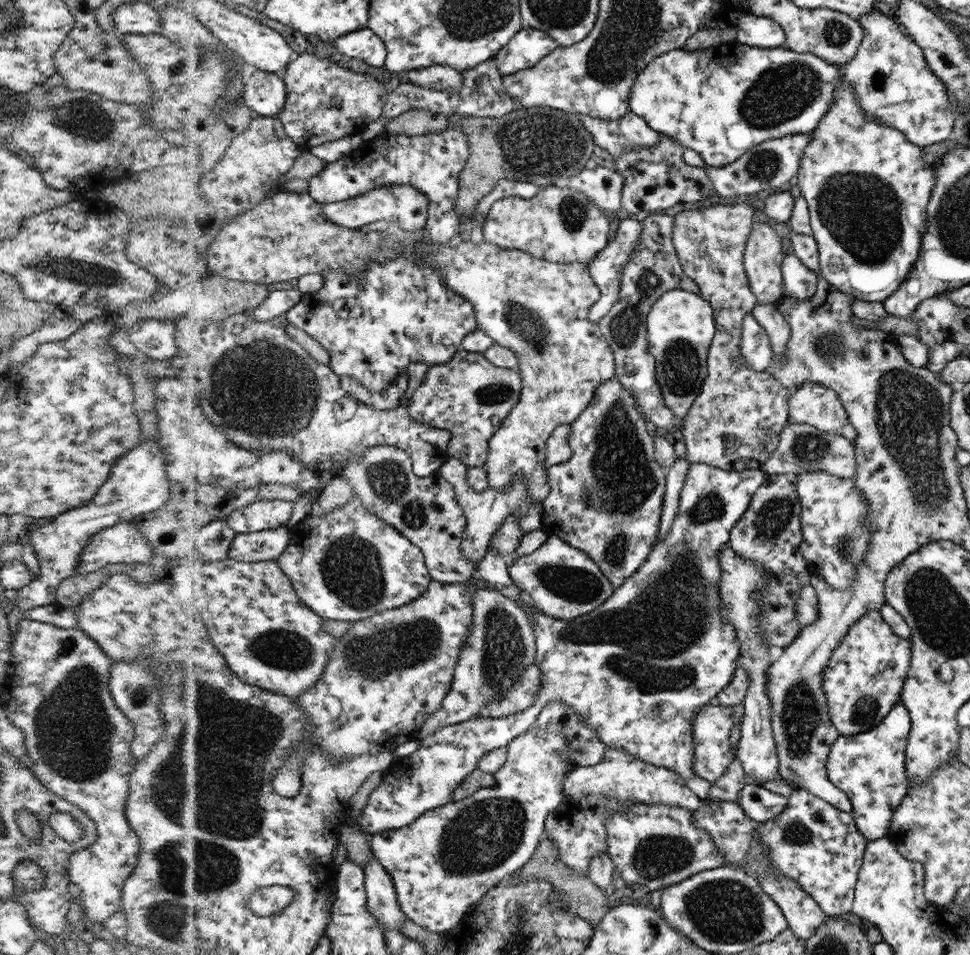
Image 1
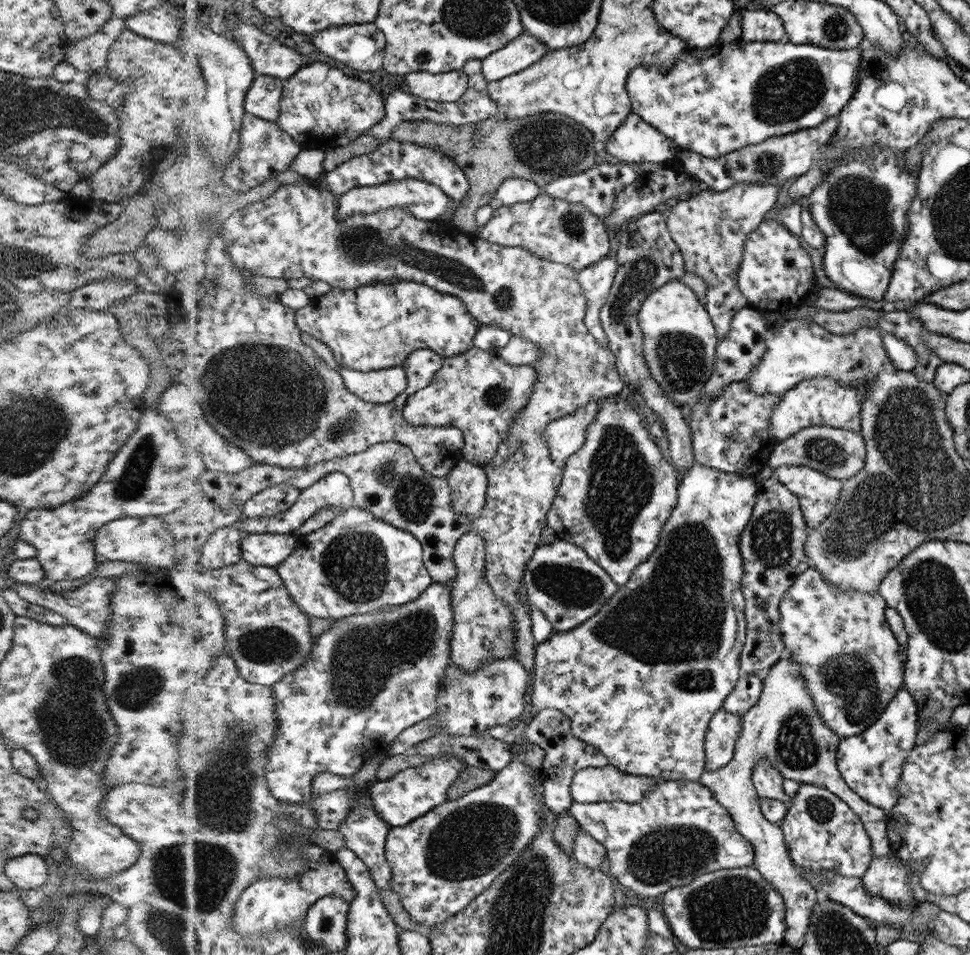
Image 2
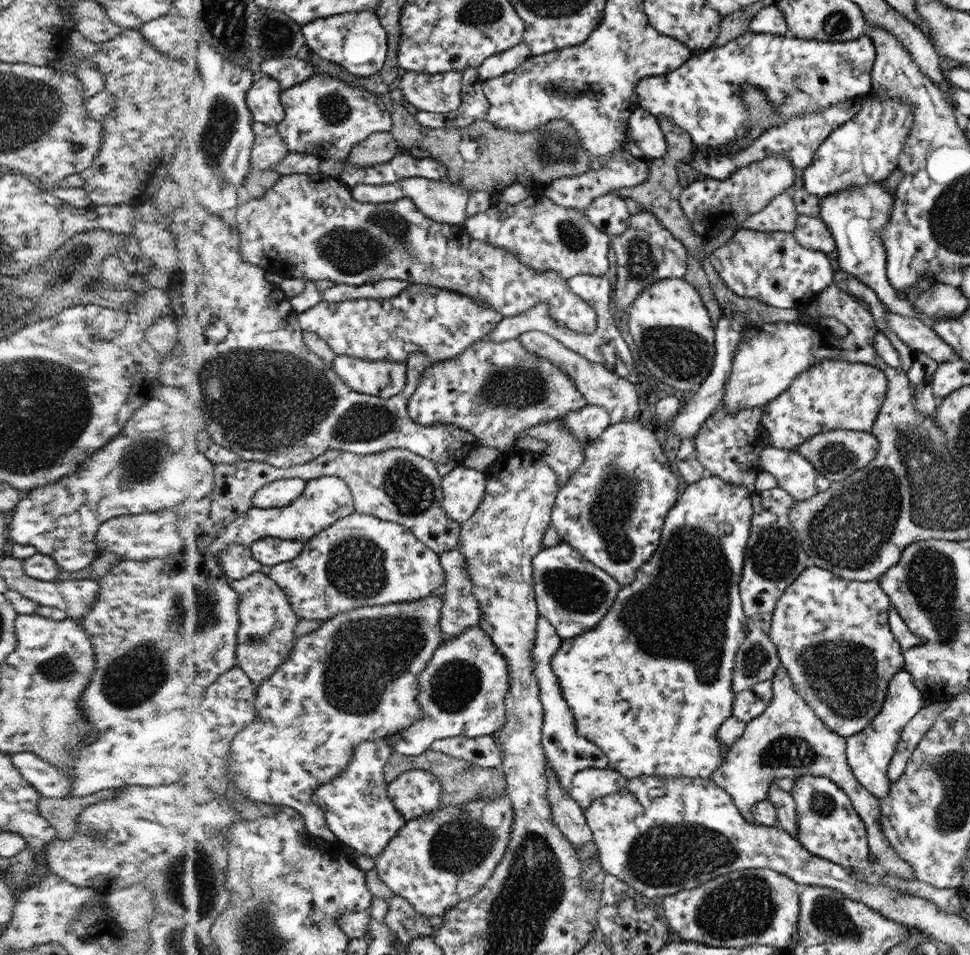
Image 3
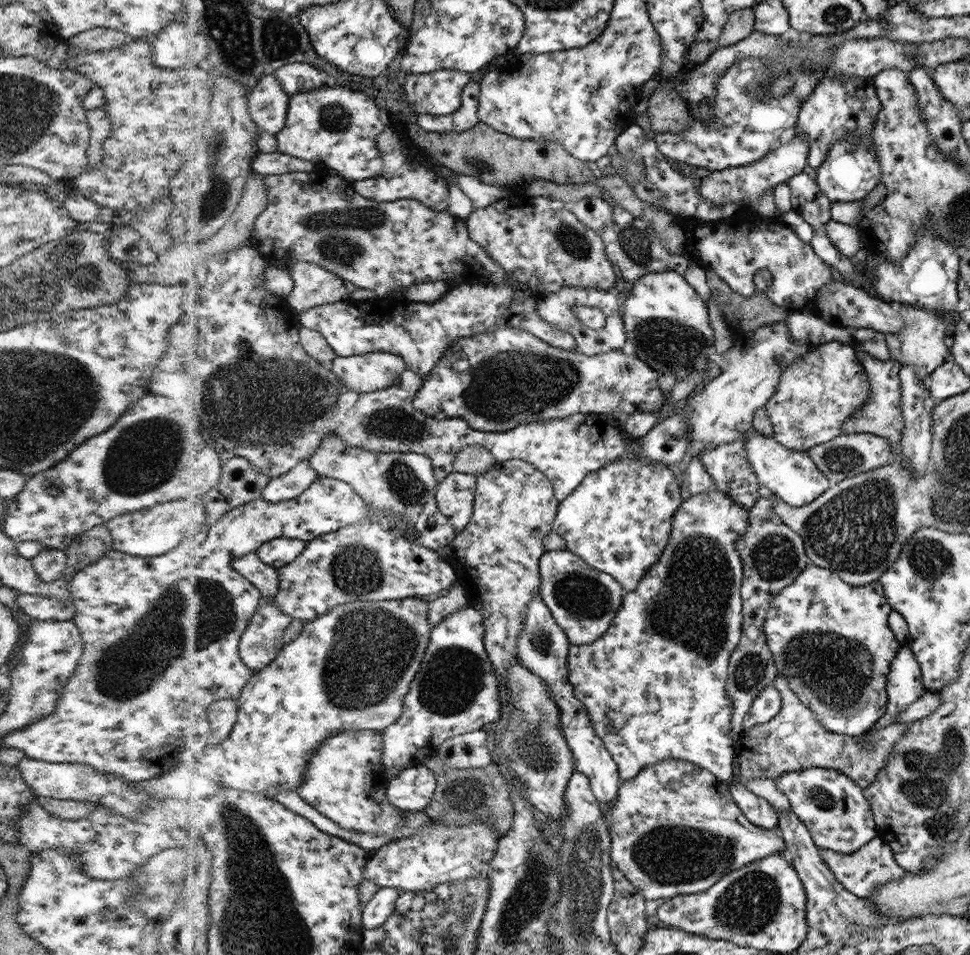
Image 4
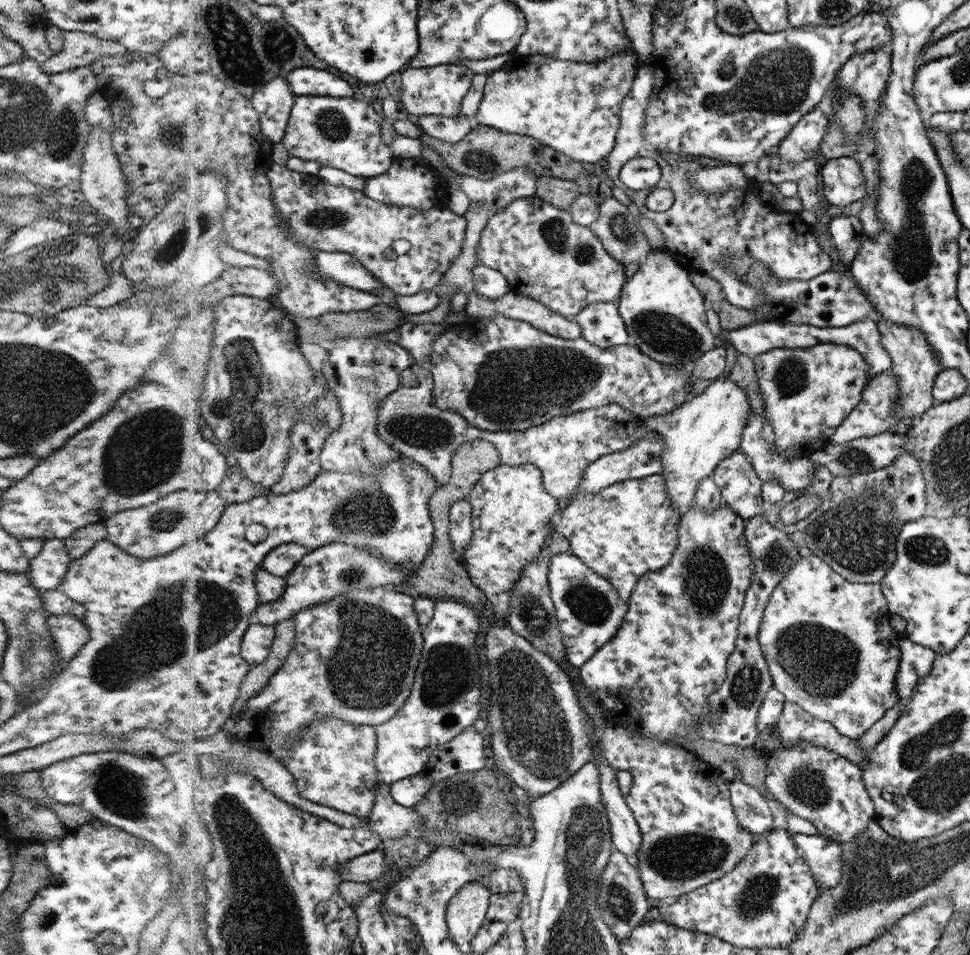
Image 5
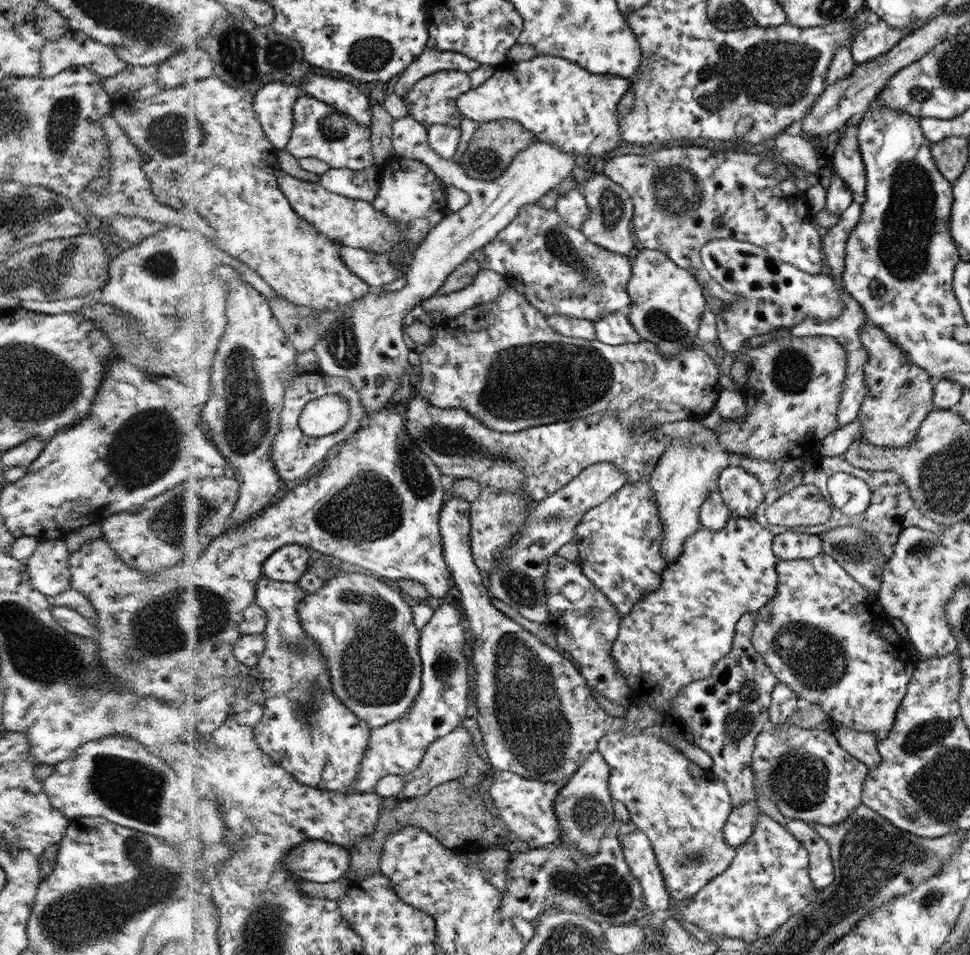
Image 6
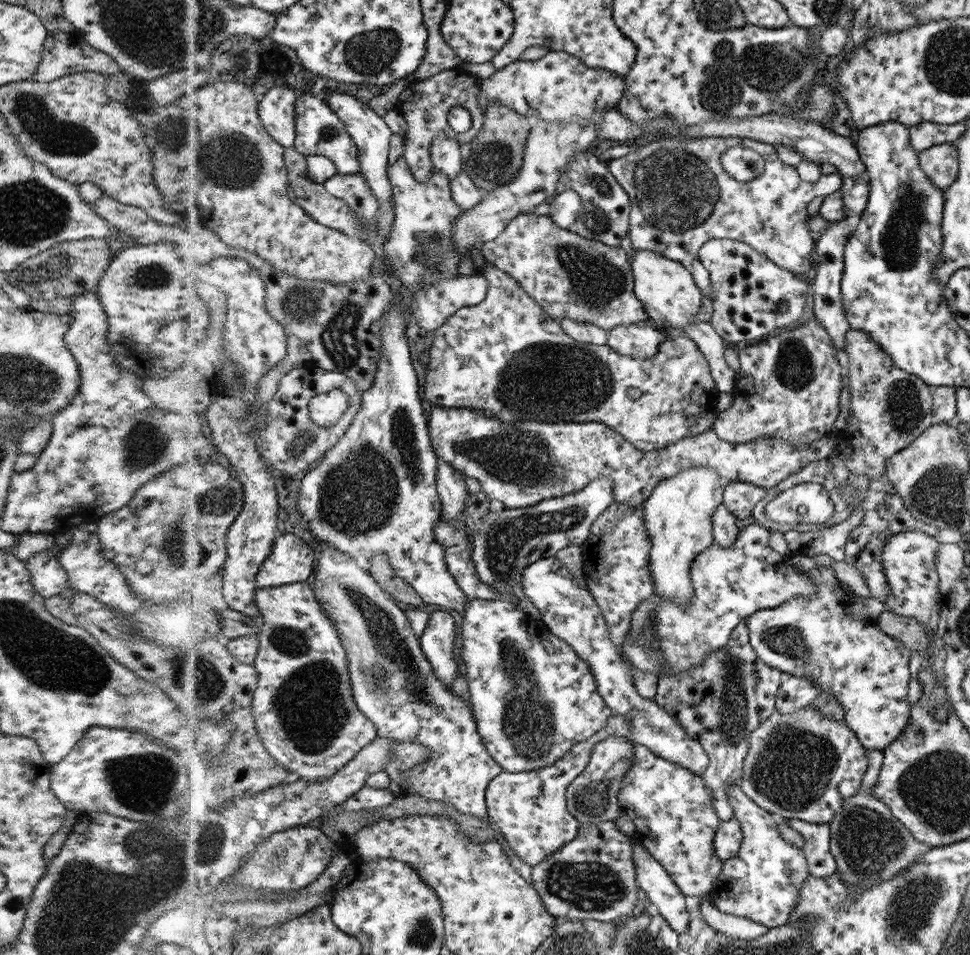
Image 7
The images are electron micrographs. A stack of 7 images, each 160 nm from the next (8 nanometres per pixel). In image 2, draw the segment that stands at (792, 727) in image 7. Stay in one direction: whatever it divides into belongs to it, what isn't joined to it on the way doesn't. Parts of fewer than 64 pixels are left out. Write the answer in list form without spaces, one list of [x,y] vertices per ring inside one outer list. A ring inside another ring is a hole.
[[[812,783],[800,784],[778,823],[790,861],[812,872],[835,870],[836,874],[861,878],[872,860],[872,841],[859,816],[832,791]]]

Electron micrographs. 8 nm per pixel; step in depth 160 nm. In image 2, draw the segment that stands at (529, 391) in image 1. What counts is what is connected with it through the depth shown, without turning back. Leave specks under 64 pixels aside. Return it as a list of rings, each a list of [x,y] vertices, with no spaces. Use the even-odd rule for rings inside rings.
[[[304,177],[296,184],[281,185],[270,196],[234,210],[220,221],[228,246],[229,256],[243,273],[258,274],[271,278],[309,278],[322,280],[340,289],[355,289],[375,282],[414,280],[433,287],[433,290],[456,295],[464,303],[473,318],[481,325],[500,326],[511,336],[522,336],[536,342],[540,347],[540,357],[532,362],[536,369],[536,384],[532,386],[532,396],[527,405],[513,422],[509,438],[497,449],[496,456],[481,465],[487,474],[487,492],[484,506],[472,517],[469,531],[477,531],[483,541],[484,575],[498,599],[506,602],[514,618],[514,656],[533,677],[535,666],[536,641],[532,637],[531,614],[525,594],[520,594],[524,570],[528,560],[539,547],[540,530],[546,526],[547,514],[563,480],[562,467],[558,467],[548,454],[543,430],[553,420],[581,409],[588,402],[617,395],[624,381],[616,370],[616,358],[612,351],[601,345],[584,325],[587,312],[587,299],[577,282],[578,271],[561,263],[537,258],[521,247],[501,246],[499,243],[485,242],[472,233],[455,230],[451,222],[442,220],[425,221],[417,219],[396,206],[378,214],[357,215],[340,220],[340,197],[320,186],[319,177]]]

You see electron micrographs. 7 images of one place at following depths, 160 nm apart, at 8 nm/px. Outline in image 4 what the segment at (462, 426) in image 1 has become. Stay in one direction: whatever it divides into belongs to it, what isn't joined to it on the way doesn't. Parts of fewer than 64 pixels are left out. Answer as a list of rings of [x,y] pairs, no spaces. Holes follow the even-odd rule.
[[[498,325],[493,332],[460,338],[452,343],[416,396],[415,407],[425,415],[459,418],[472,430],[481,432],[506,432],[529,422],[568,417],[571,414],[605,414],[615,410],[623,414],[651,413],[667,402],[668,394],[657,386],[657,371],[637,356],[629,357],[620,350],[589,356],[576,347],[563,350],[549,346],[543,339],[527,330]]]

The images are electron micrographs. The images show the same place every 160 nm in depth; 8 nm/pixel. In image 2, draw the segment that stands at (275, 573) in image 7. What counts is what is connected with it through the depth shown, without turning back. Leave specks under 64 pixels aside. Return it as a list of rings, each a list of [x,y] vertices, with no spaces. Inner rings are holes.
[[[248,533],[242,550],[248,563],[277,567],[292,557],[298,545],[295,534]]]

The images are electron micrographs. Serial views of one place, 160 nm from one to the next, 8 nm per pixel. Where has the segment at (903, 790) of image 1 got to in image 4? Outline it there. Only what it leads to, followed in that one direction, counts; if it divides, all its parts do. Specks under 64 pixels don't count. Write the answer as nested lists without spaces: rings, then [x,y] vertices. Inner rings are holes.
[[[901,645],[893,657],[886,677],[887,708],[873,727],[889,726],[902,710],[911,705],[926,689],[921,684],[918,662],[907,645]]]

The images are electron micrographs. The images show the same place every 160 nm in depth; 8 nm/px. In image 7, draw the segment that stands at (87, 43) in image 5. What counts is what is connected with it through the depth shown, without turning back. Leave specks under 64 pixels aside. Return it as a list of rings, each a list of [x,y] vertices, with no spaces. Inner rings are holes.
[[[61,31],[57,34],[48,33],[43,41],[39,65],[35,69],[32,80],[49,82],[62,78],[67,74],[77,74],[83,71],[92,71],[110,77],[119,75],[121,68],[115,64],[115,61],[108,54],[89,46],[78,31]]]

